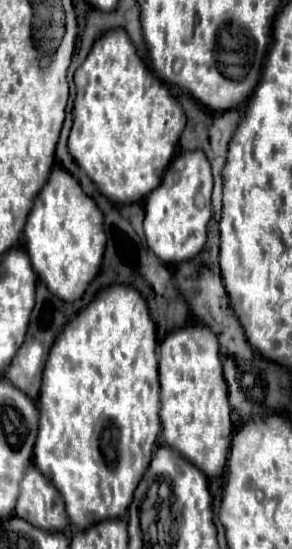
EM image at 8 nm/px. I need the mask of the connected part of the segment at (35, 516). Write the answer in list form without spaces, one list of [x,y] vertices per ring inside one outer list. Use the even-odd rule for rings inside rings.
[[[34,464],[28,466],[20,482],[16,516],[48,532],[64,530],[68,524],[68,514],[64,514],[64,500],[60,498],[60,492],[36,470]]]

